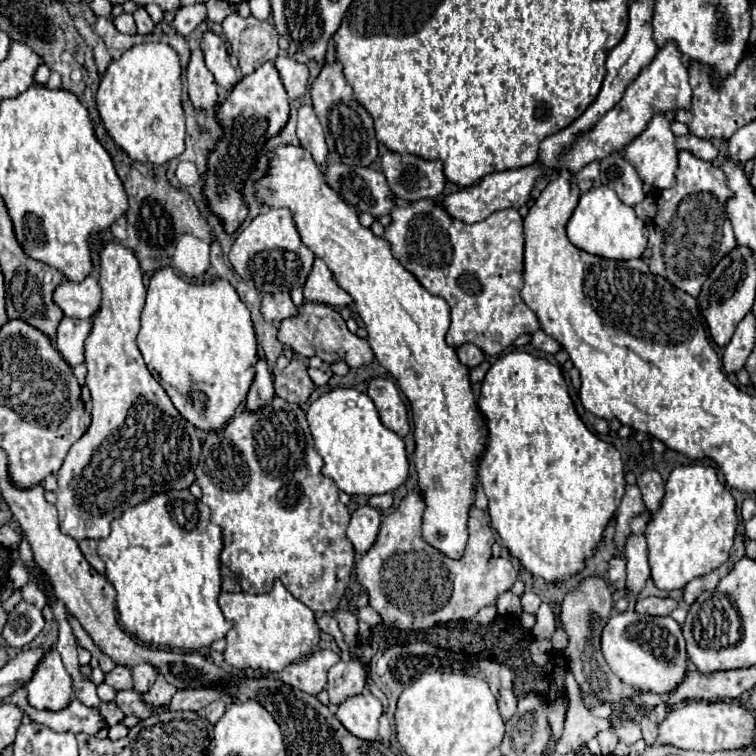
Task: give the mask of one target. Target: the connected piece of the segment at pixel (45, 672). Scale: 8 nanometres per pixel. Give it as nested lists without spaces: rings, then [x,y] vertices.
[[[48,649],[26,683],[28,703],[36,709],[64,709],[72,701],[72,677],[62,665],[56,649]]]

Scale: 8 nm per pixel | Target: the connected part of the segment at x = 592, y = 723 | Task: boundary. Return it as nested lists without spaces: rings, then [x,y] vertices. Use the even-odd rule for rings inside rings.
[[[570,669],[566,671],[564,683],[566,683],[566,695],[568,695],[570,707],[568,707],[566,721],[564,721],[564,733],[562,733],[562,737],[554,745],[554,749],[558,753],[576,751],[580,745],[584,745],[592,737],[596,737],[598,731],[610,727],[610,719],[596,719],[584,707],[582,695],[580,695],[580,687],[578,687],[576,679],[572,677],[572,671]]]

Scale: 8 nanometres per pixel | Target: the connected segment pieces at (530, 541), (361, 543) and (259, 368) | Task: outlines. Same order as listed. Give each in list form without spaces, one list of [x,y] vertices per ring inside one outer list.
[[[506,353],[488,369],[478,407],[488,427],[486,447],[478,461],[478,479],[484,485],[494,531],[528,573],[548,583],[568,581],[586,567],[586,559],[600,547],[602,533],[624,497],[626,481],[620,453],[586,429],[568,395],[560,367],[530,353]]]
[[[362,505],[352,513],[346,535],[348,535],[348,539],[354,545],[358,555],[366,553],[372,547],[372,543],[378,535],[380,521],[382,521],[380,511],[374,509],[374,507],[368,507],[368,505]]]
[[[262,355],[258,357],[258,363],[254,369],[256,369],[256,377],[250,385],[248,401],[246,401],[248,409],[252,411],[266,405],[274,397],[274,375],[272,375],[272,369],[268,367],[268,361]]]

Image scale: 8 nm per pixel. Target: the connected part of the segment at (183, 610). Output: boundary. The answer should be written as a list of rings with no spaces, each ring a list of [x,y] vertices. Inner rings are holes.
[[[188,491],[156,493],[148,501],[126,509],[116,521],[106,539],[98,541],[98,555],[106,565],[106,579],[116,589],[116,605],[122,625],[142,641],[156,647],[200,649],[222,639],[232,625],[222,615],[216,599],[220,595],[220,551],[222,531],[210,521],[210,509],[196,501]]]

